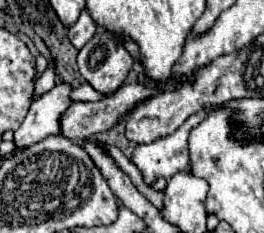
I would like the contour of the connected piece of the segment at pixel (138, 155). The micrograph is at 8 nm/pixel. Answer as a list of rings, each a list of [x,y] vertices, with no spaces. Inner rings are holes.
[[[205,106],[201,112],[195,112],[189,116],[173,134],[157,138],[149,144],[139,144],[131,156],[131,162],[143,172],[143,178],[147,184],[153,184],[159,176],[165,176],[167,180],[179,172],[179,170],[189,170],[191,160],[189,160],[189,148],[187,148],[187,138],[189,132],[217,106]]]

